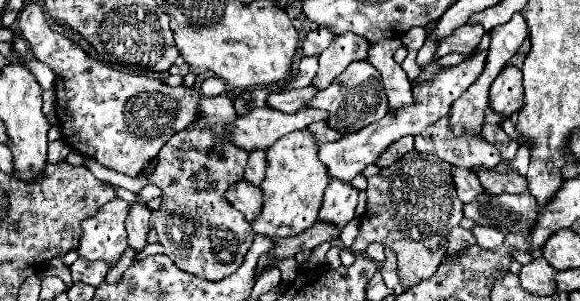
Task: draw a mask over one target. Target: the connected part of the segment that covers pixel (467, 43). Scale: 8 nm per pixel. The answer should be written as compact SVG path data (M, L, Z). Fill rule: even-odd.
M462 25L452 35L444 37L438 43L434 59L440 59L448 53L472 53L476 49L476 45L480 43L482 35L484 35L484 27L480 27L480 25Z

